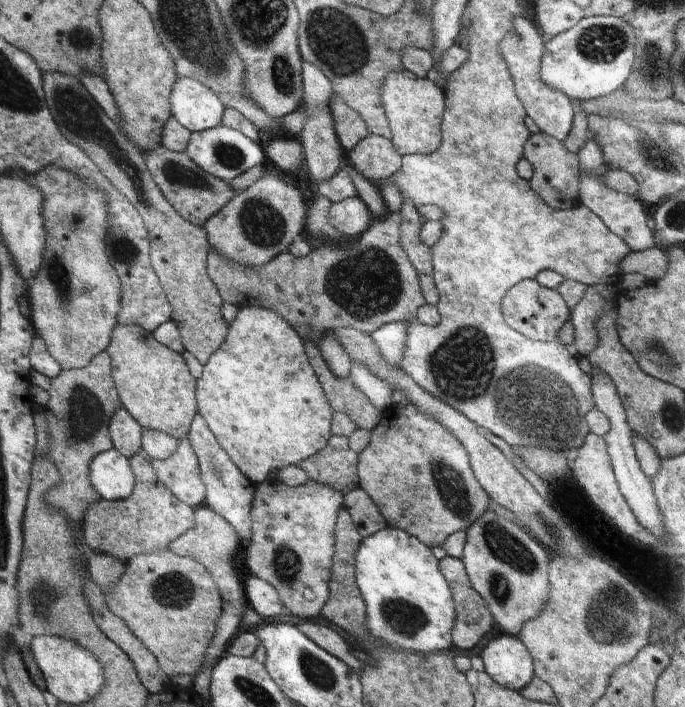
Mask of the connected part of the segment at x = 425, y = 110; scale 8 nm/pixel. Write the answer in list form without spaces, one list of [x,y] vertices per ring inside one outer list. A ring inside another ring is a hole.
[[[404,68],[398,73],[388,75],[384,86],[382,87],[382,100],[384,110],[389,120],[392,131],[392,145],[396,147],[396,151],[400,156],[431,153],[438,148],[442,135],[440,134],[440,126],[442,124],[442,115],[445,111],[445,94],[438,84],[433,83],[428,78],[406,78],[402,75]]]

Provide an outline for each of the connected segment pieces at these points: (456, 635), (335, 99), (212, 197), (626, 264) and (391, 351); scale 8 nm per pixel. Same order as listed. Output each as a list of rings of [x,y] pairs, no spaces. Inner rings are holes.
[[[446,555],[443,559],[439,560],[439,569],[450,587],[455,604],[454,624],[451,628],[453,647],[460,648],[460,650],[472,650],[492,630],[495,626],[495,620],[485,600],[471,585],[462,559]]]
[[[334,94],[329,104],[334,121],[334,130],[344,152],[350,152],[369,134],[364,119],[347,105],[338,95]]]
[[[160,145],[153,151],[145,154],[146,166],[151,174],[152,180],[162,192],[168,204],[184,219],[193,225],[203,227],[204,223],[220,212],[238,192],[234,190],[227,181],[212,176],[201,169],[186,153],[168,150]]]
[[[652,247],[647,251],[632,252],[619,264],[622,276],[625,274],[642,274],[648,282],[661,279],[667,271],[667,256],[664,248]]]
[[[406,321],[386,323],[371,332],[370,338],[376,343],[382,358],[395,369],[400,368],[407,344],[407,330],[412,325]]]

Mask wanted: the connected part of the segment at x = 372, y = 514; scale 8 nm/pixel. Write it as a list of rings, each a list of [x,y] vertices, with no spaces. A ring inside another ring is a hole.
[[[354,488],[344,495],[344,508],[352,517],[357,531],[363,538],[382,530],[387,526],[386,519],[378,510],[376,503],[370,495],[362,488]]]

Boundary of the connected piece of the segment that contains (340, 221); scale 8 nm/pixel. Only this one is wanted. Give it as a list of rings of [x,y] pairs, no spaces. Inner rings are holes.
[[[358,195],[332,203],[329,217],[330,224],[350,238],[357,238],[366,232],[375,220],[370,209]]]

